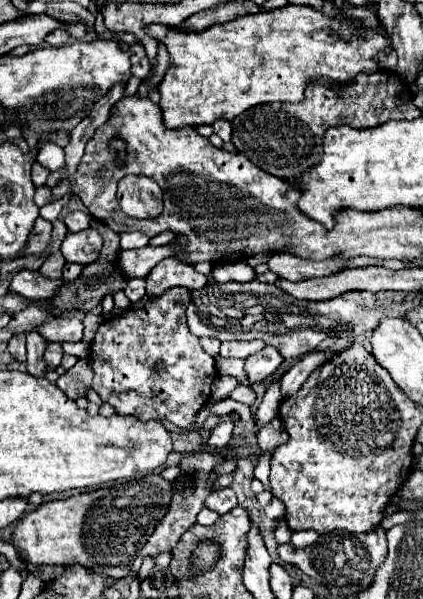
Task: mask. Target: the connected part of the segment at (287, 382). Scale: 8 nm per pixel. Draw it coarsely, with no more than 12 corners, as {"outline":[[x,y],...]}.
{"outline":[[330,349],[299,359],[283,377],[281,393],[291,397],[303,381],[333,358]]}

